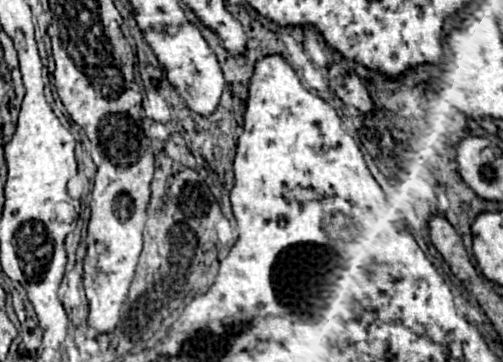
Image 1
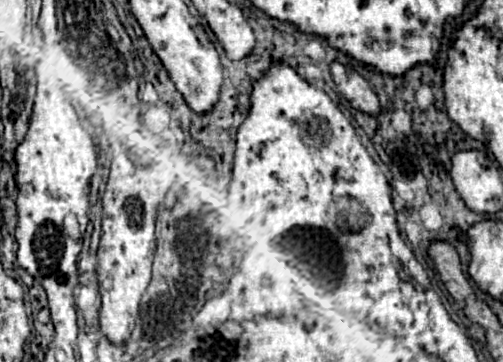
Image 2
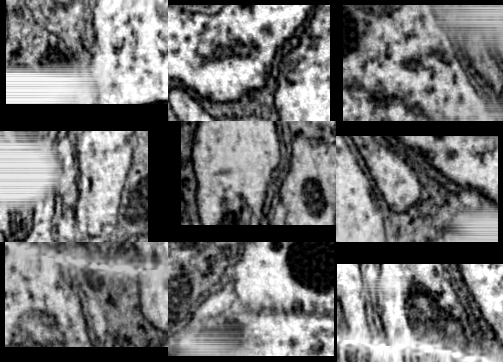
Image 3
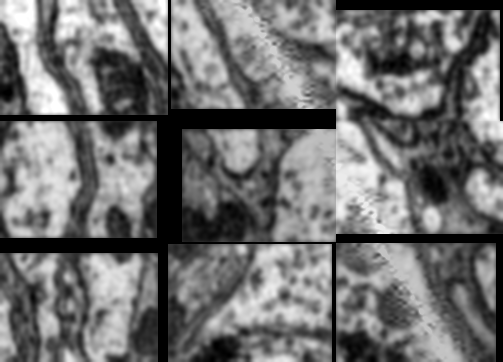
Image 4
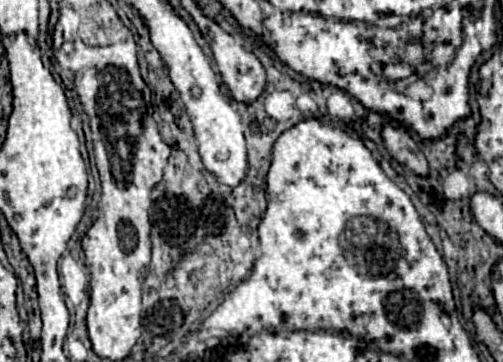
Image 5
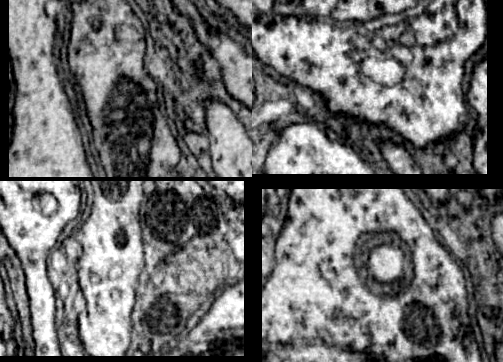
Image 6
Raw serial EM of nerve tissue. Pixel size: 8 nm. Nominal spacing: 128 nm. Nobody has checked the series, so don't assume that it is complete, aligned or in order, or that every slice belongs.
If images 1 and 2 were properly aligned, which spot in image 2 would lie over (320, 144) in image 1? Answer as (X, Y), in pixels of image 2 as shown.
(317, 128)

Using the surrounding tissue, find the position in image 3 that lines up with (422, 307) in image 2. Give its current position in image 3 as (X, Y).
(445, 78)

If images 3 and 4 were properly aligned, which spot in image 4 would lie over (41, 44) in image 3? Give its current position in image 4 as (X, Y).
(213, 195)

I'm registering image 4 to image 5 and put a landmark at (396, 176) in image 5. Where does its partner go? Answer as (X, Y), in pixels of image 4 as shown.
(392, 162)

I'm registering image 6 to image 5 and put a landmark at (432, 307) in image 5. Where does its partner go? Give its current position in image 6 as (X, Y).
(442, 315)

